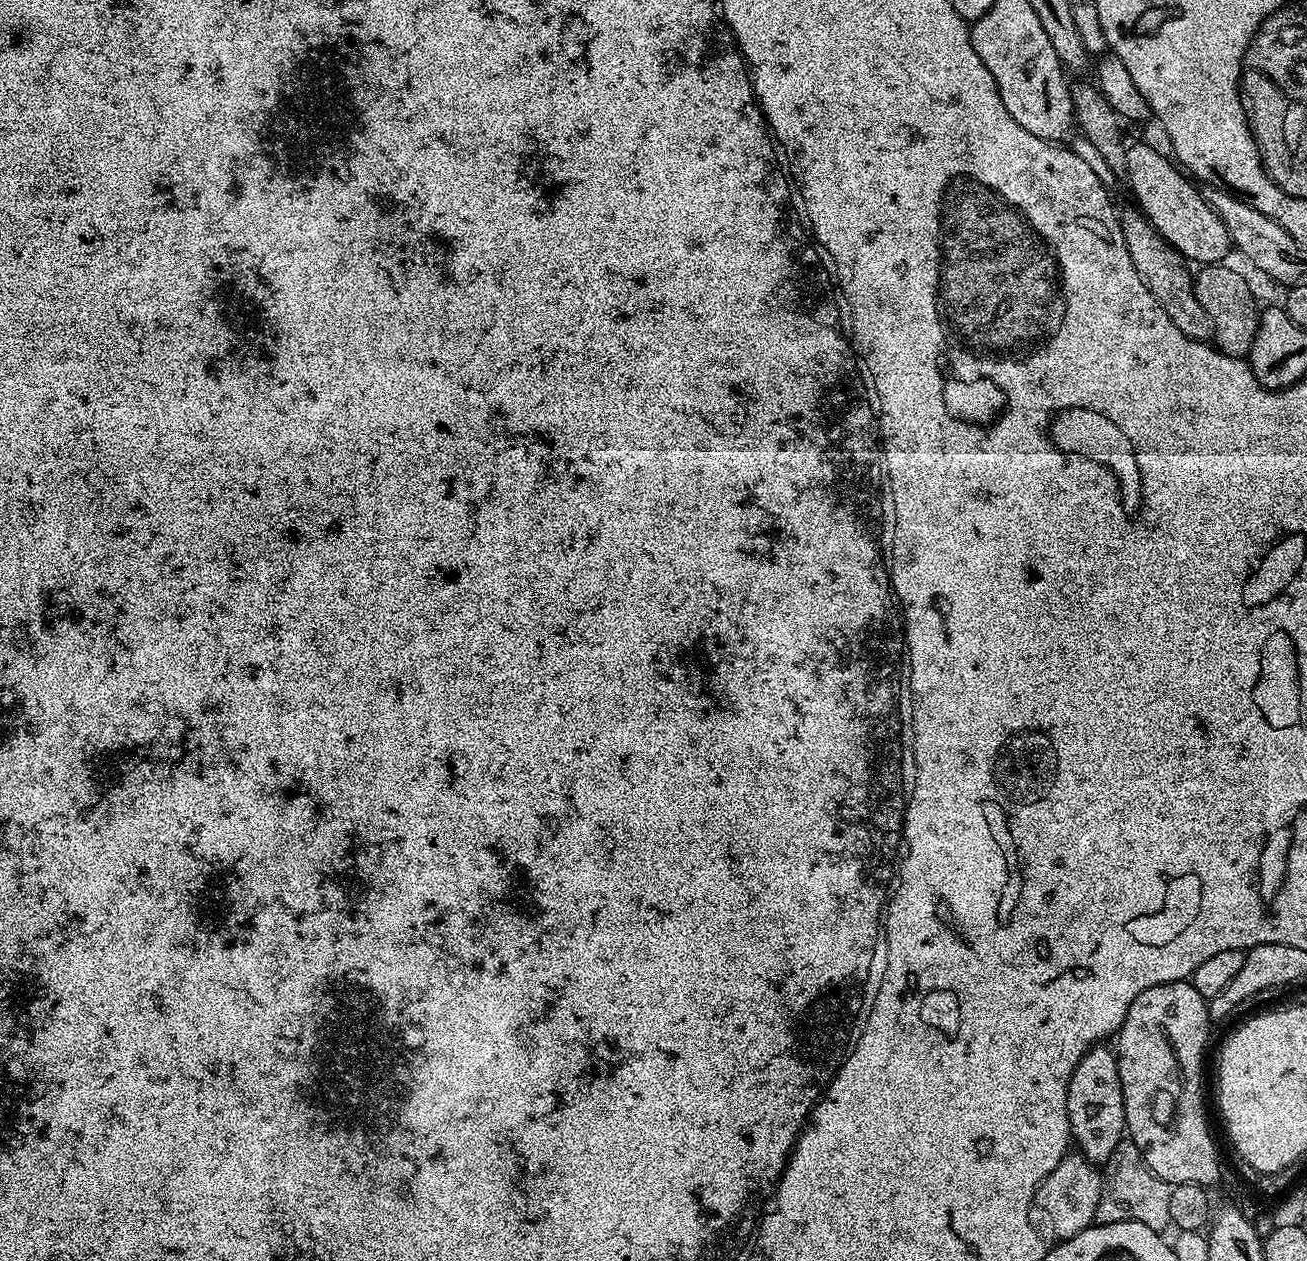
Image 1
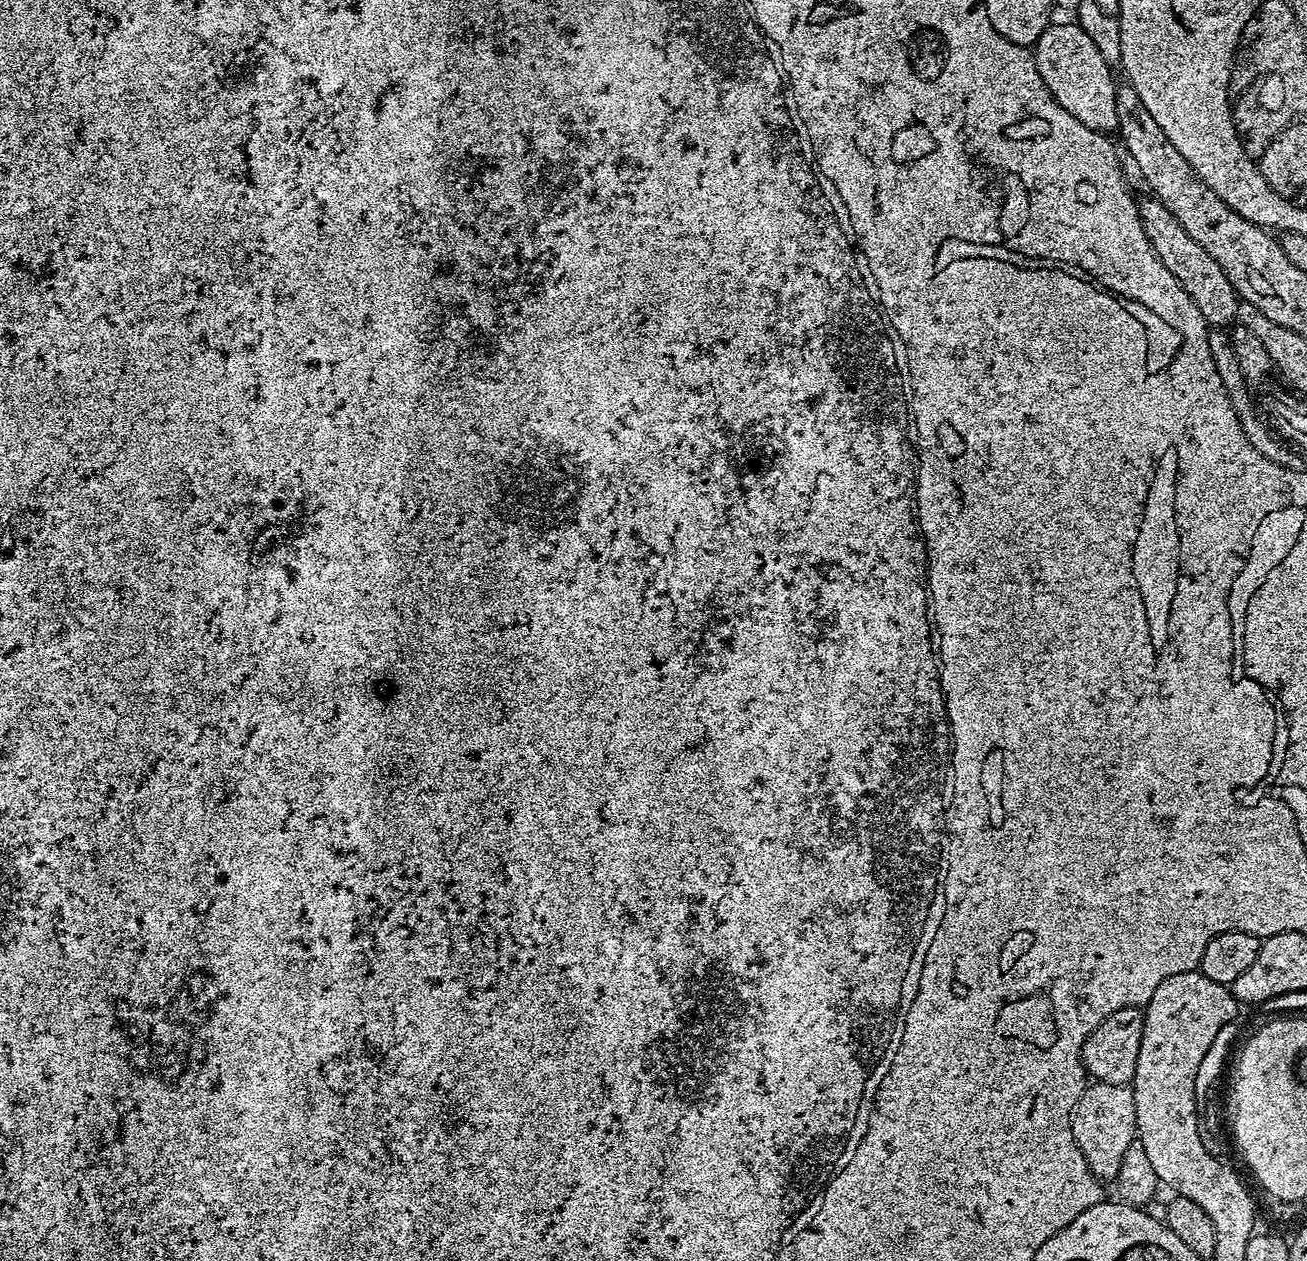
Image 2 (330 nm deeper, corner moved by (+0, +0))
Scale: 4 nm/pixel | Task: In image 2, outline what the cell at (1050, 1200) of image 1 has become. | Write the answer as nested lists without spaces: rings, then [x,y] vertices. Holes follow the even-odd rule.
[[[1089,1083],[1072,1107],[1072,1137],[1078,1150],[1082,1150],[1092,1173],[1102,1182],[1115,1181],[1118,1166],[1122,1166],[1122,1157],[1126,1155],[1130,1142],[1138,1139],[1131,1087],[1126,1084]]]

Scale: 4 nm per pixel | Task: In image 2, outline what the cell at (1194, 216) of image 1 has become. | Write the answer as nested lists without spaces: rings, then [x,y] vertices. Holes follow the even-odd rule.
[[[1049,23],[1034,45],[1036,69],[1054,102],[1058,102],[1066,114],[1074,114],[1074,118],[1078,118],[1082,126],[1090,126],[1090,130],[1108,134],[1118,129],[1118,84],[1112,81],[1110,62],[1094,42],[1091,31],[1076,24]]]

